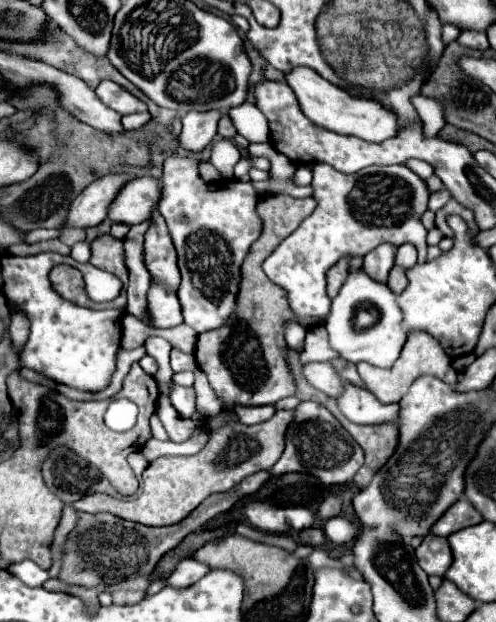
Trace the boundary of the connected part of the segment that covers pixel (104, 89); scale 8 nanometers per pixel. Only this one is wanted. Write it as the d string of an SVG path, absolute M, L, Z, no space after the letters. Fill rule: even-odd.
M102 80L96 88L98 98L114 108L120 114L134 114L134 112L146 112L146 104L142 100L138 100L136 96L132 96L128 90L124 90L120 84L112 82L112 80Z

